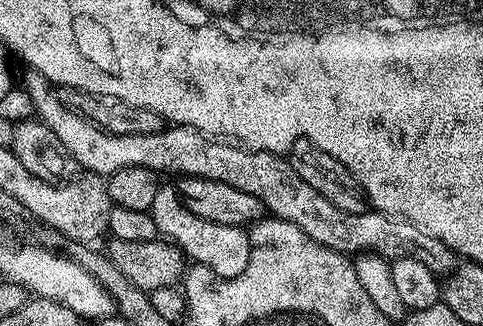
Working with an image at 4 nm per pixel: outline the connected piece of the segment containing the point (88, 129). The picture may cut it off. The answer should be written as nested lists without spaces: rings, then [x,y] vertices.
[[[31,70],[26,74],[25,87],[33,98],[35,116],[49,126],[57,138],[61,138],[61,146],[65,146],[76,165],[88,173],[106,178],[117,170],[125,170],[125,166],[145,166],[160,174],[168,172],[174,178],[196,176],[213,182],[225,182],[225,186],[237,186],[237,190],[245,190],[245,194],[261,198],[264,209],[274,219],[293,222],[297,230],[309,234],[309,238],[313,238],[313,242],[321,242],[321,246],[329,246],[344,254],[378,253],[388,258],[417,258],[417,262],[425,262],[425,266],[437,274],[450,273],[456,267],[457,257],[449,246],[445,246],[445,242],[429,238],[425,230],[417,230],[417,226],[397,216],[386,216],[374,210],[361,214],[343,212],[333,206],[329,198],[321,198],[321,194],[317,194],[309,182],[304,182],[297,175],[297,170],[293,170],[290,159],[283,157],[282,160],[275,152],[252,152],[234,143],[204,136],[190,126],[167,126],[157,134],[106,132],[80,112],[62,104],[58,91],[39,72]]]

